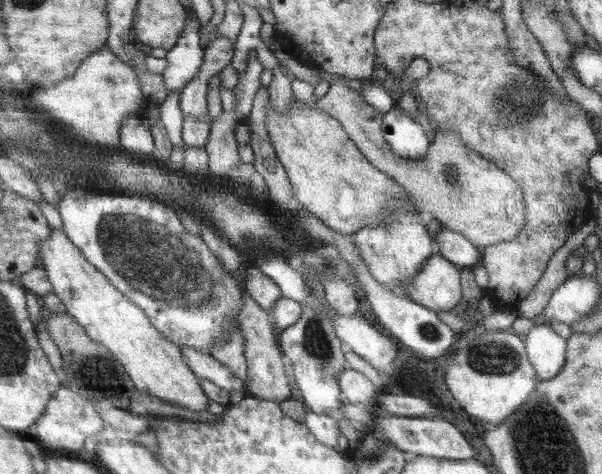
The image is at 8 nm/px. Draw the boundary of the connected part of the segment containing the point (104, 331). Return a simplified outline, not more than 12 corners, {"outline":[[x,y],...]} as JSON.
{"outline":[[65,231],[39,242],[66,312],[138,392],[190,411],[209,399],[181,346]]}

